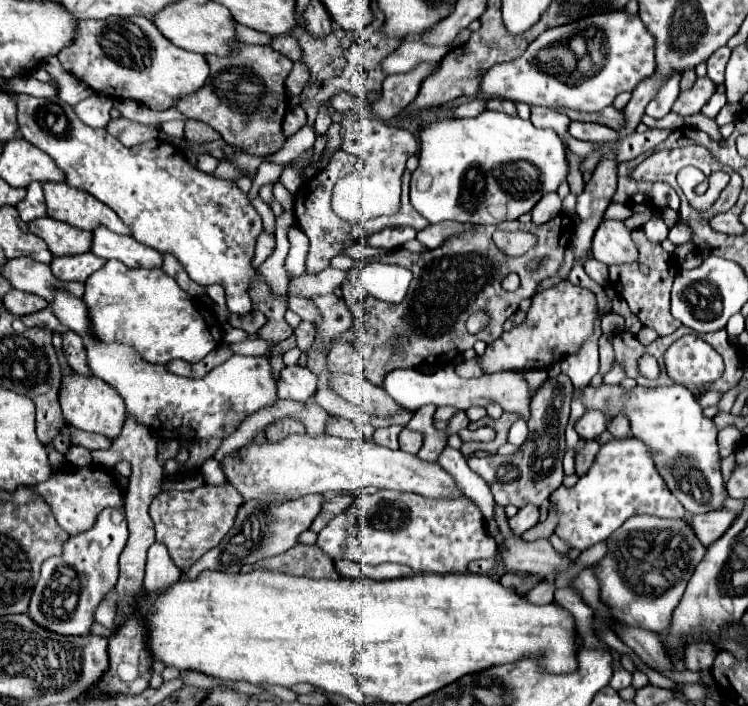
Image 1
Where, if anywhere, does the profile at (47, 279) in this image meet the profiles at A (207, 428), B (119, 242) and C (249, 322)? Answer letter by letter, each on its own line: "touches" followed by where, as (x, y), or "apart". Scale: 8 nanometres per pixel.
A: touches (52, 292)
B: apart
C: apart

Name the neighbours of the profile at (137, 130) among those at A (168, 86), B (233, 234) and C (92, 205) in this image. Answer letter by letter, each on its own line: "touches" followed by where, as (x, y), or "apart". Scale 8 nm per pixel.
A: apart
B: touches (123, 143)
C: apart

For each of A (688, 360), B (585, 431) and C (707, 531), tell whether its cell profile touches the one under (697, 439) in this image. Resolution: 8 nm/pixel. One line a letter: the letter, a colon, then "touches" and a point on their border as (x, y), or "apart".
A: touches (687, 388)
B: touches (596, 410)
C: touches (705, 513)

